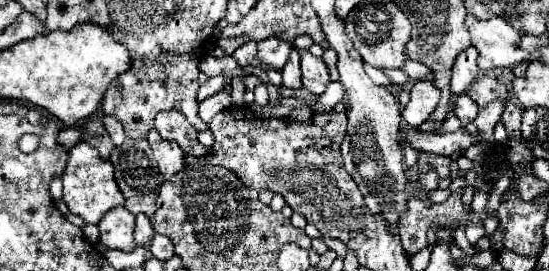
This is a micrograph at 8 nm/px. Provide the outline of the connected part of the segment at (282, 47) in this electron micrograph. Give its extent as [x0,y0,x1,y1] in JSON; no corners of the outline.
[257,38,291,70]

